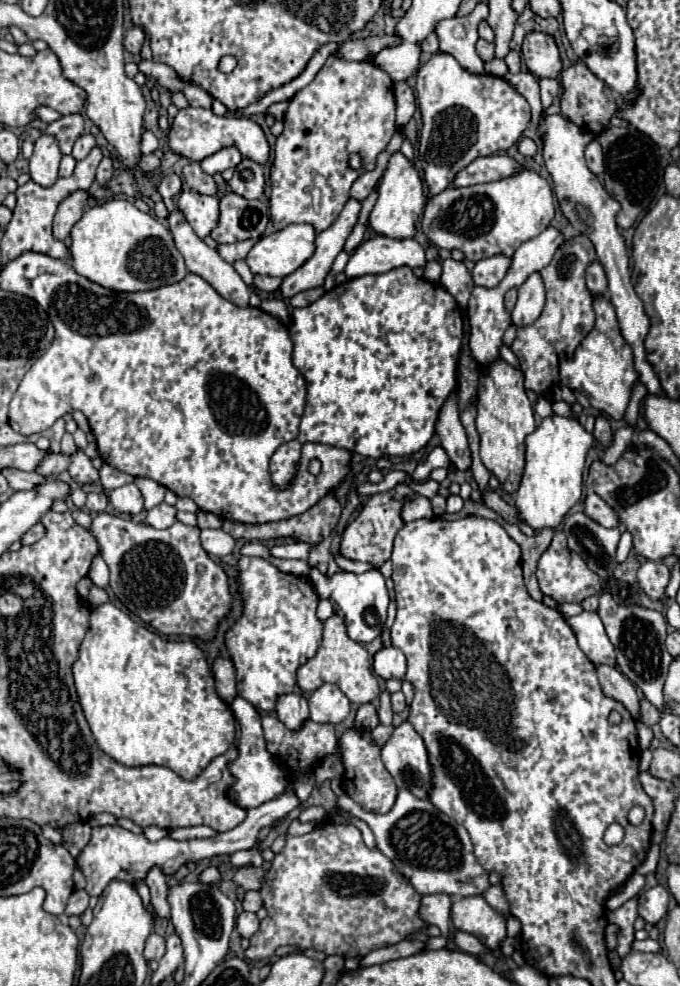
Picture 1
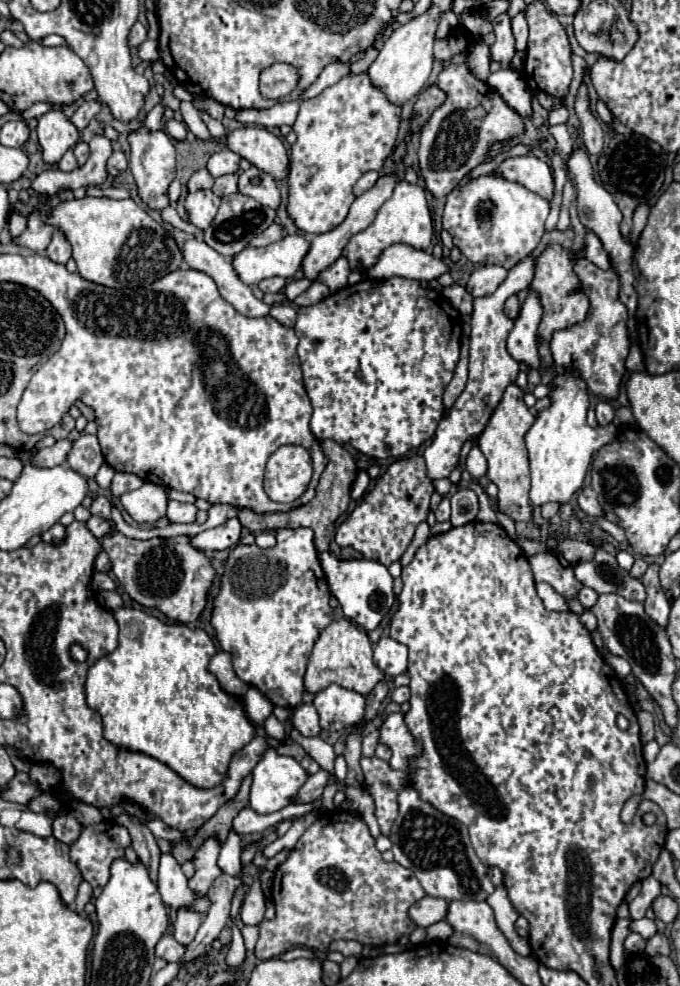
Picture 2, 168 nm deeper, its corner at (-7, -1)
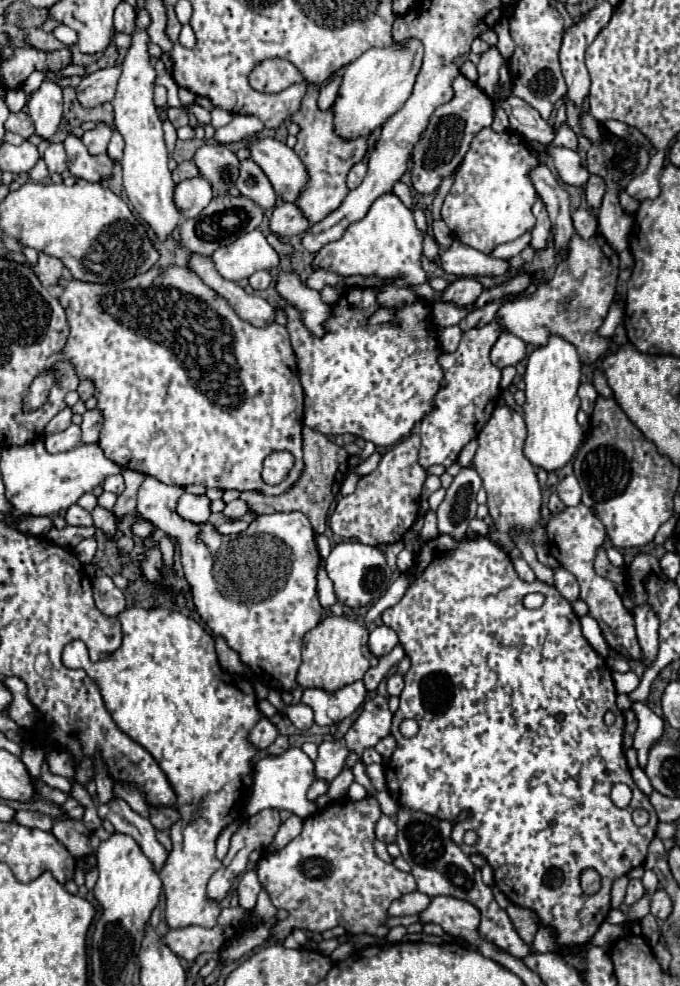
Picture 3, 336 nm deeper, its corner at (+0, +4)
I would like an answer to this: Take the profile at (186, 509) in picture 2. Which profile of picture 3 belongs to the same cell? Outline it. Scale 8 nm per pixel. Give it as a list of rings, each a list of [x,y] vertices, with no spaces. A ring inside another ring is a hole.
[[[184,494],[178,500],[178,514],[190,522],[206,522],[210,518],[210,498],[206,494]]]

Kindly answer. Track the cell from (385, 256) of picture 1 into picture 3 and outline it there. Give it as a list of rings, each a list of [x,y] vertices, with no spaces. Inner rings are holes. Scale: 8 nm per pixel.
[[[458,240],[442,254],[442,270],[454,276],[482,278],[482,276],[502,276],[510,270],[510,262],[502,258],[494,258],[490,254],[482,254]]]

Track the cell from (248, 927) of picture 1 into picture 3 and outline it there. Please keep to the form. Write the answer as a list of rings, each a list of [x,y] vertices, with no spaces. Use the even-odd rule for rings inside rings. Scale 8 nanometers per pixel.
[[[246,870],[246,872],[240,876],[240,882],[238,882],[240,906],[246,908],[246,910],[252,910],[254,904],[256,904],[256,896],[258,896],[260,890],[262,890],[262,886],[260,886],[260,882],[258,882],[256,870]]]

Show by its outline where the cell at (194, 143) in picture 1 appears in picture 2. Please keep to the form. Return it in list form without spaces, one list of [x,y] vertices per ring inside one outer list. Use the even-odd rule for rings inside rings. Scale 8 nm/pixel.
[[[249,125],[233,129],[223,139],[217,139],[219,143],[225,143],[227,149],[235,151],[261,171],[273,175],[275,179],[283,179],[287,175],[289,157],[283,147],[283,143],[269,133],[265,127]]]

